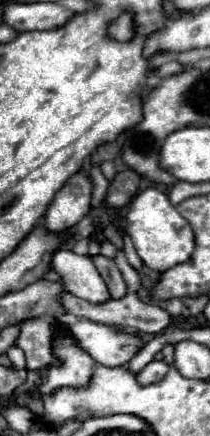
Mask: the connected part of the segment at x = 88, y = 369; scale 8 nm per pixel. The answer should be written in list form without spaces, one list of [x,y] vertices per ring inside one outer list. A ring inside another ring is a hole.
[[[59,336],[55,342],[55,354],[63,360],[63,366],[51,366],[49,378],[45,384],[37,388],[37,394],[29,400],[27,410],[31,410],[35,416],[43,414],[43,396],[51,390],[69,386],[69,388],[87,388],[89,380],[93,378],[93,368],[97,366],[95,360],[83,352],[69,336]]]

